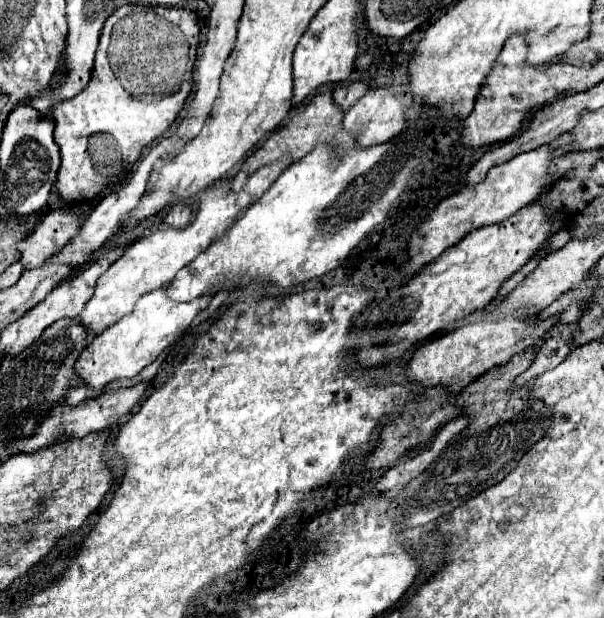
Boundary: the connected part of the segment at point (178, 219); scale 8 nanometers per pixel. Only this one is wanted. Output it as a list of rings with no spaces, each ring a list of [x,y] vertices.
[[[173,204],[171,208],[169,208],[169,212],[167,212],[167,224],[169,226],[173,226],[173,228],[183,228],[189,220],[191,220],[191,216],[193,216],[193,210],[187,206],[187,204]]]

